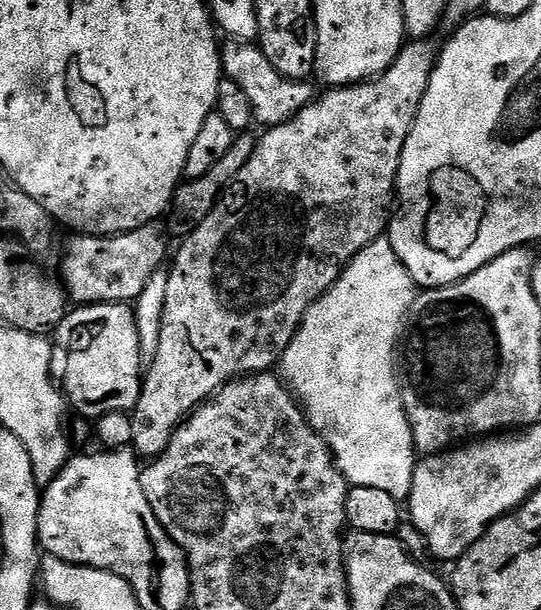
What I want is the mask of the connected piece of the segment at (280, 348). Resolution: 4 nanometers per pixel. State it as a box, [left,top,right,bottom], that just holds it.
[131,38,439,457]

